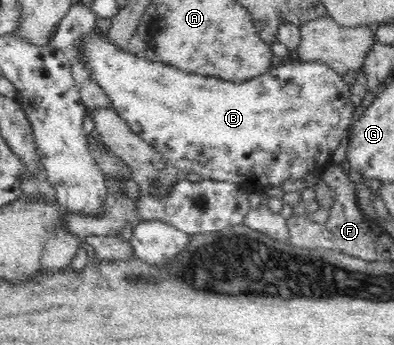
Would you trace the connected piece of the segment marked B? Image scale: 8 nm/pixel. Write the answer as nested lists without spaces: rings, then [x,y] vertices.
[[[90,32],[88,38],[76,47],[81,52],[88,69],[92,71],[94,81],[100,85],[104,93],[113,102],[113,107],[119,112],[120,118],[123,118],[127,125],[144,142],[153,146],[166,160],[169,160],[182,175],[193,172],[203,179],[212,179],[222,182],[231,182],[233,184],[245,184],[249,191],[262,190],[267,187],[282,187],[286,180],[302,180],[305,174],[320,175],[324,169],[332,164],[332,155],[338,148],[346,128],[352,124],[354,116],[354,100],[350,86],[339,72],[336,72],[327,64],[318,62],[284,61],[278,67],[268,69],[266,73],[259,74],[258,77],[249,78],[247,81],[230,82],[218,77],[207,77],[201,74],[185,73],[174,66],[165,65],[163,62],[152,62],[146,57],[138,57],[129,51],[122,51],[116,45],[108,42],[108,38]]]

